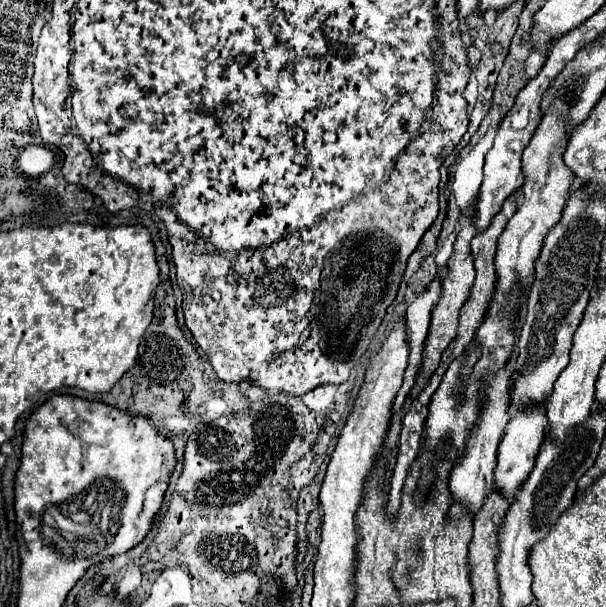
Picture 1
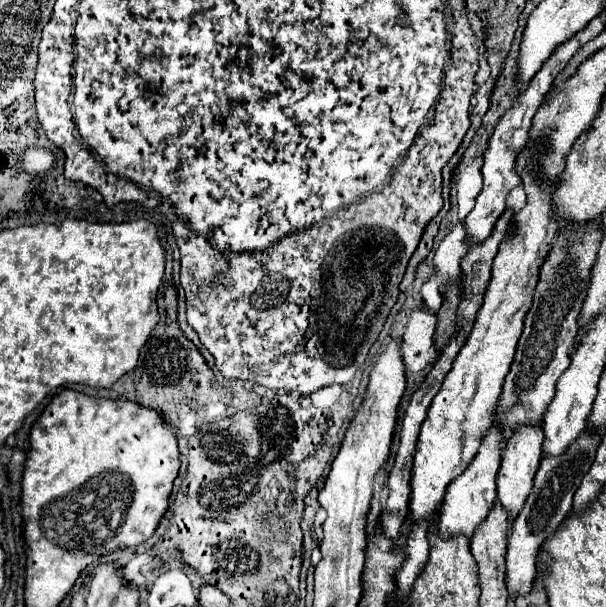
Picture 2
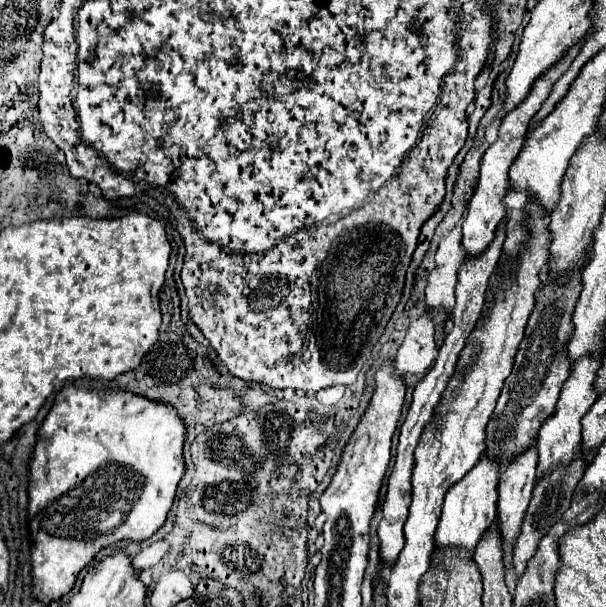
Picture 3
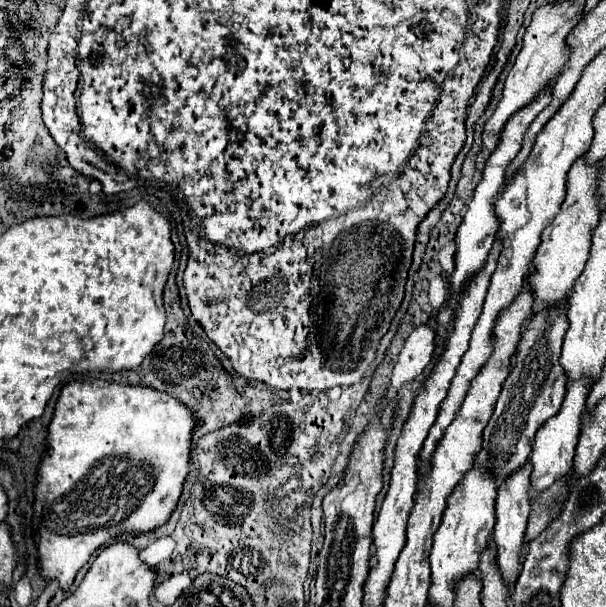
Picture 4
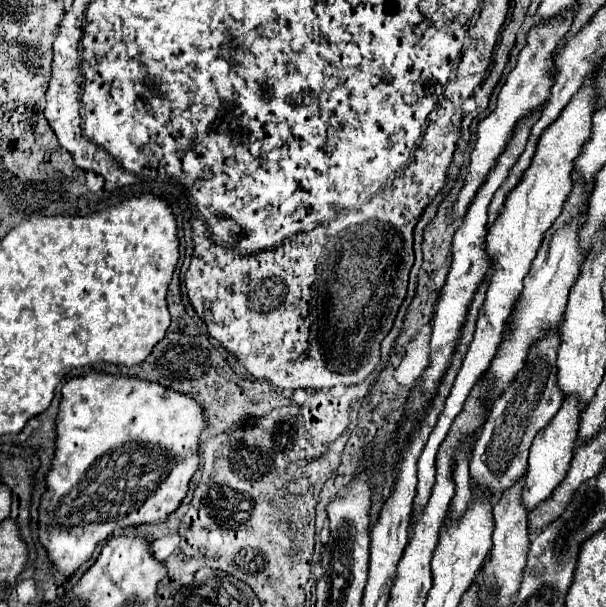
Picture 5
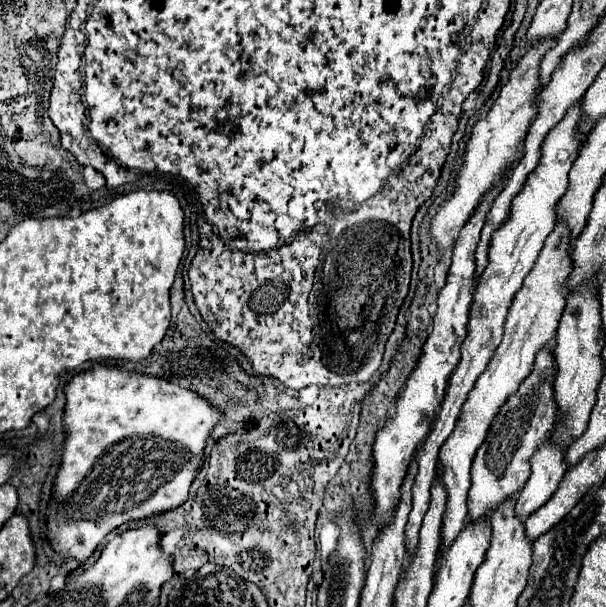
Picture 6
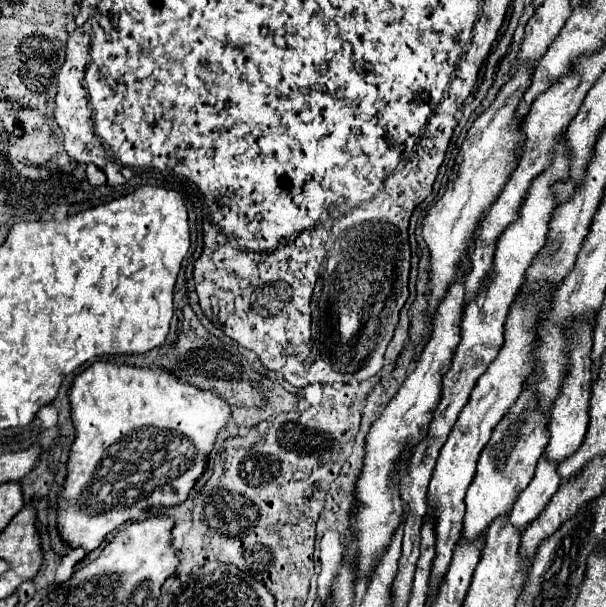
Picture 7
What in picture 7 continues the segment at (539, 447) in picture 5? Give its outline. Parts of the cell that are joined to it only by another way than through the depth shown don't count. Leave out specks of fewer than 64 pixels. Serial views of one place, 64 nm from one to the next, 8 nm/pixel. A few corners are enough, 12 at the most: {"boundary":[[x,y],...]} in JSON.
{"boundary":[[540,460],[508,516],[524,532],[560,488],[552,464]]}

